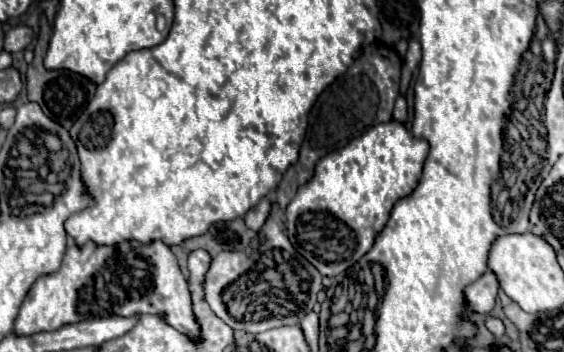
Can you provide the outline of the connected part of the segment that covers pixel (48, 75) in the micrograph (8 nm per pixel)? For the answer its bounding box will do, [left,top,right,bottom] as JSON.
[26,20,96,128]

